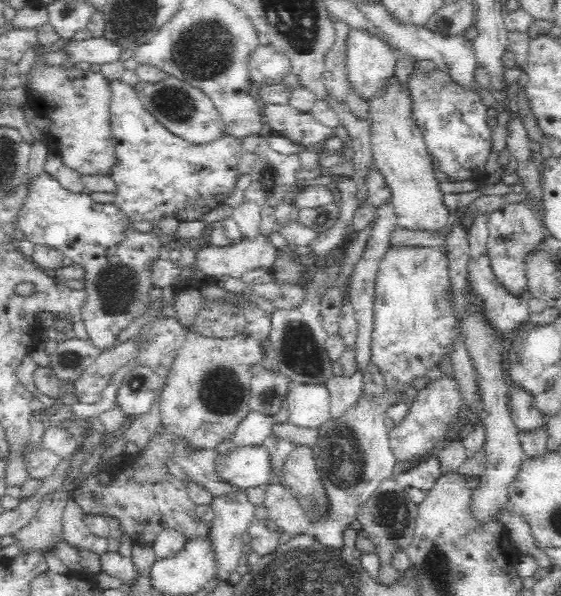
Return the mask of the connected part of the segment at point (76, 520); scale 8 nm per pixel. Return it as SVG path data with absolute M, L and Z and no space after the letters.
M73 492L67 494L67 503L63 508L62 516L64 542L67 542L69 546L78 550L92 551L99 555L108 550L108 542L97 538L86 528L84 524L86 515L74 499Z

